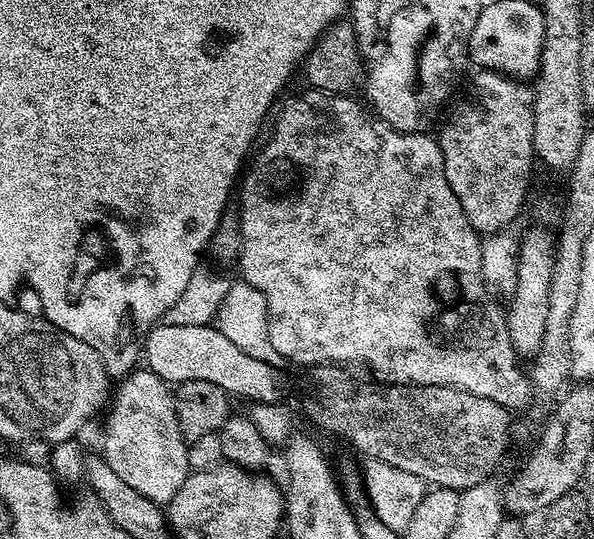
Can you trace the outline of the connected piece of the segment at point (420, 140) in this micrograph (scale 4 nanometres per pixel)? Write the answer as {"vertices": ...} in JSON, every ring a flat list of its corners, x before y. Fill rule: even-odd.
{"vertices":[[307,89,301,95,296,95,284,108,280,111,280,116,276,119,276,124,272,127,272,136,268,139,268,144,260,151,260,156,256,160,251,160,250,166,247,168,246,174,243,176,242,182,238,187,238,199,240,195,240,205,238,205,239,221,240,221,240,237,241,247,238,258,238,266,240,265,239,278,248,282,261,291,262,296,266,301,266,313,269,319,269,335,270,342,275,350,281,354,282,358,289,364,301,363,301,368,307,369,314,367,318,363,334,363,337,365,349,365,353,363,356,367,365,367,368,371,373,371,375,378,385,385,411,385,413,383,421,383,422,385,442,385,443,387,457,387,466,393,474,393,474,397,486,397,490,401,494,401,498,405,505,407,509,413,517,413,516,411,524,411,532,403,532,395,534,396,534,389,530,384,530,379,527,374,524,375,516,368,518,364,518,356,510,341,510,333,508,332,508,325,506,322,505,312,496,303,492,303,489,288,484,281,484,274,482,273,482,249,480,244,482,242,481,236,472,228,470,221,466,217,466,209,462,209,462,201,458,201,458,197,454,197,454,189,450,189,450,181,446,181,446,169,442,161,442,149,439,142,435,138,432,139,428,133,417,133,415,131,395,131,393,127,382,122,371,110,366,109,363,102,355,103,352,97,348,95,330,95,327,91,319,89]]}

